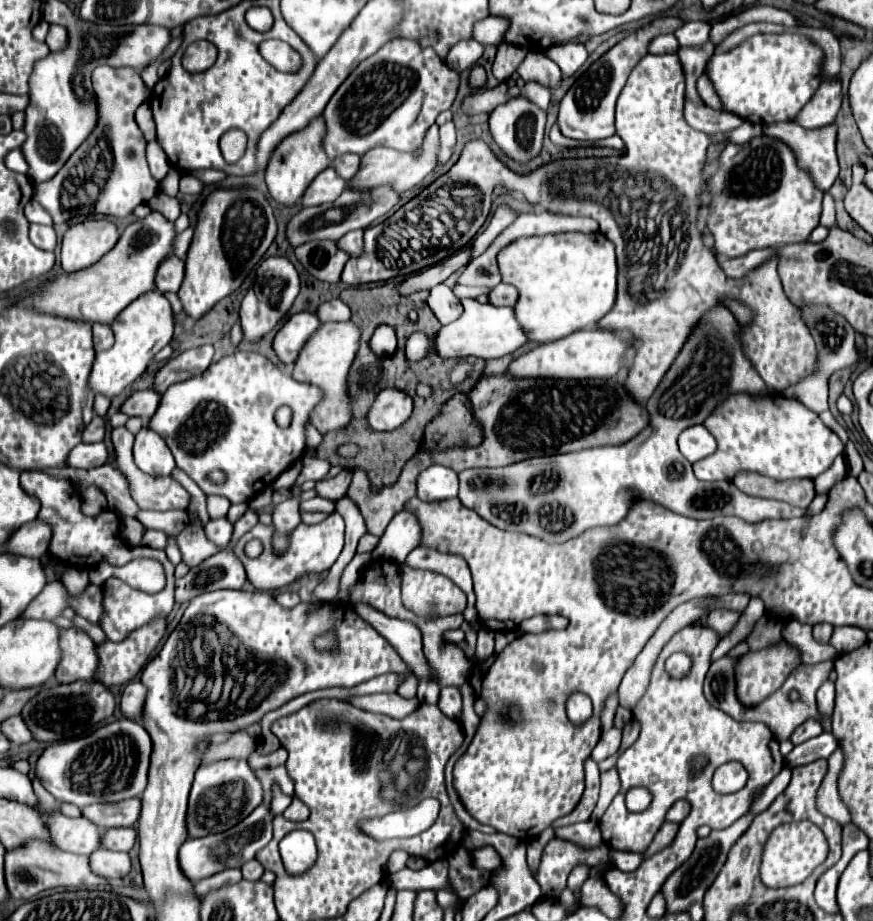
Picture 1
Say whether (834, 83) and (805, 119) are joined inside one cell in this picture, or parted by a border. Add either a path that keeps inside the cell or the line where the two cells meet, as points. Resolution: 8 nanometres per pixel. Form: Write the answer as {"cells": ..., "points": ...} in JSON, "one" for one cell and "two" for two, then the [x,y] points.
{"cells":"one","points":[[818,97]]}

